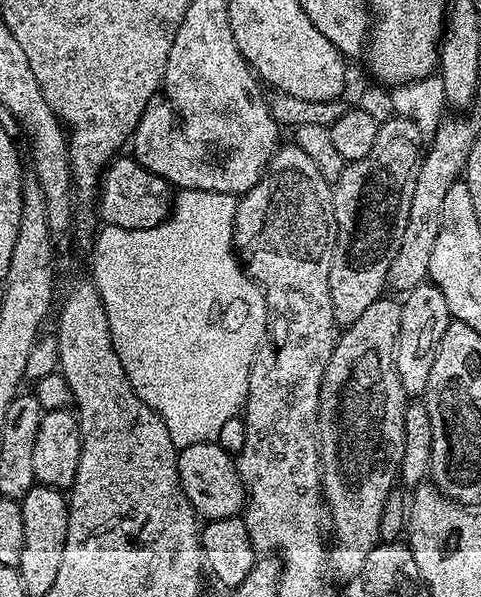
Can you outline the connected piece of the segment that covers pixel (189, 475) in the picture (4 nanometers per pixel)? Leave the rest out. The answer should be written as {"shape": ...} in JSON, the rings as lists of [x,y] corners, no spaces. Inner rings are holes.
{"shape":[[[218,442],[198,443],[182,448],[178,452],[177,473],[185,489],[185,497],[193,505],[196,516],[204,520],[236,517],[245,506],[243,482],[232,452],[219,446]],[[204,515],[204,516],[203,516]]]}

